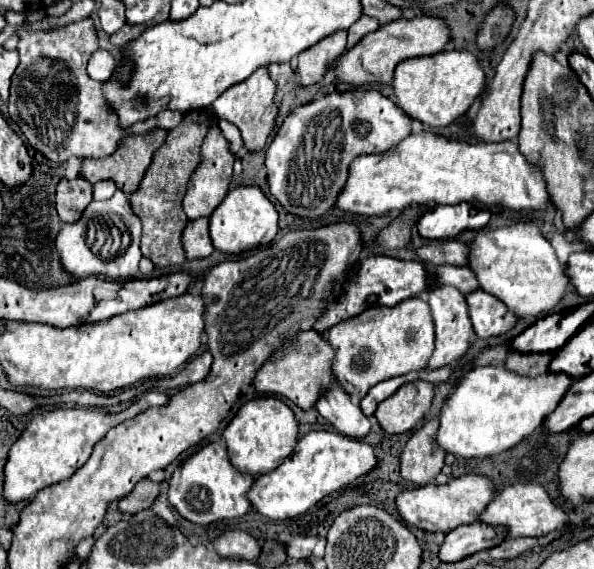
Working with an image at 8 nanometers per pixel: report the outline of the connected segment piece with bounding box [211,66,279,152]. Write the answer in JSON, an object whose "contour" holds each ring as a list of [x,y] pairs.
{"contour":[[[261,66],[257,72],[253,72],[253,76],[249,76],[249,80],[243,80],[241,84],[235,84],[233,88],[225,90],[211,106],[219,118],[227,118],[241,130],[245,148],[249,152],[259,152],[267,144],[269,134],[275,130],[275,120],[279,116],[275,94],[277,94],[277,84],[269,76],[269,70]]]}

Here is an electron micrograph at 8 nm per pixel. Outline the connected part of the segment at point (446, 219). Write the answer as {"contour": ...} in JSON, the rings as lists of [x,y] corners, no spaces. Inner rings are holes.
{"contour":[[[469,202],[455,206],[435,206],[417,220],[419,234],[427,240],[455,238],[463,230],[481,230],[493,218],[487,208],[473,206]]]}

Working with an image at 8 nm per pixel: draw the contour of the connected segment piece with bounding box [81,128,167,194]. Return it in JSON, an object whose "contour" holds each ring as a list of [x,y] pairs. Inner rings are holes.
{"contour":[[[157,128],[157,130],[151,130],[151,132],[145,132],[145,134],[133,134],[129,136],[129,140],[125,140],[125,144],[121,146],[121,150],[117,150],[113,156],[107,156],[107,158],[85,158],[83,160],[83,166],[81,166],[81,176],[85,180],[89,180],[91,184],[99,182],[99,180],[115,180],[117,186],[125,192],[125,194],[131,194],[139,188],[147,168],[151,166],[153,162],[153,154],[157,148],[161,148],[165,144],[165,138],[167,138],[167,130],[163,128]]]}

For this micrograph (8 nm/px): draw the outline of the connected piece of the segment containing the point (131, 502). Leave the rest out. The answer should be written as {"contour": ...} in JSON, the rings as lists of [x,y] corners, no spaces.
{"contour":[[[145,478],[135,484],[131,494],[127,494],[125,498],[119,500],[119,510],[127,512],[127,514],[137,514],[141,510],[149,510],[157,496],[159,496],[159,484]]]}

